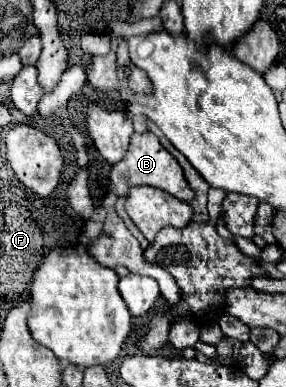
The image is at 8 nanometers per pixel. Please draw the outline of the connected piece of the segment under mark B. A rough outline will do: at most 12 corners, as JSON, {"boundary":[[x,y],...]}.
{"boundary":[[135,132],[109,190],[153,186],[191,202],[179,162],[151,132]]}

